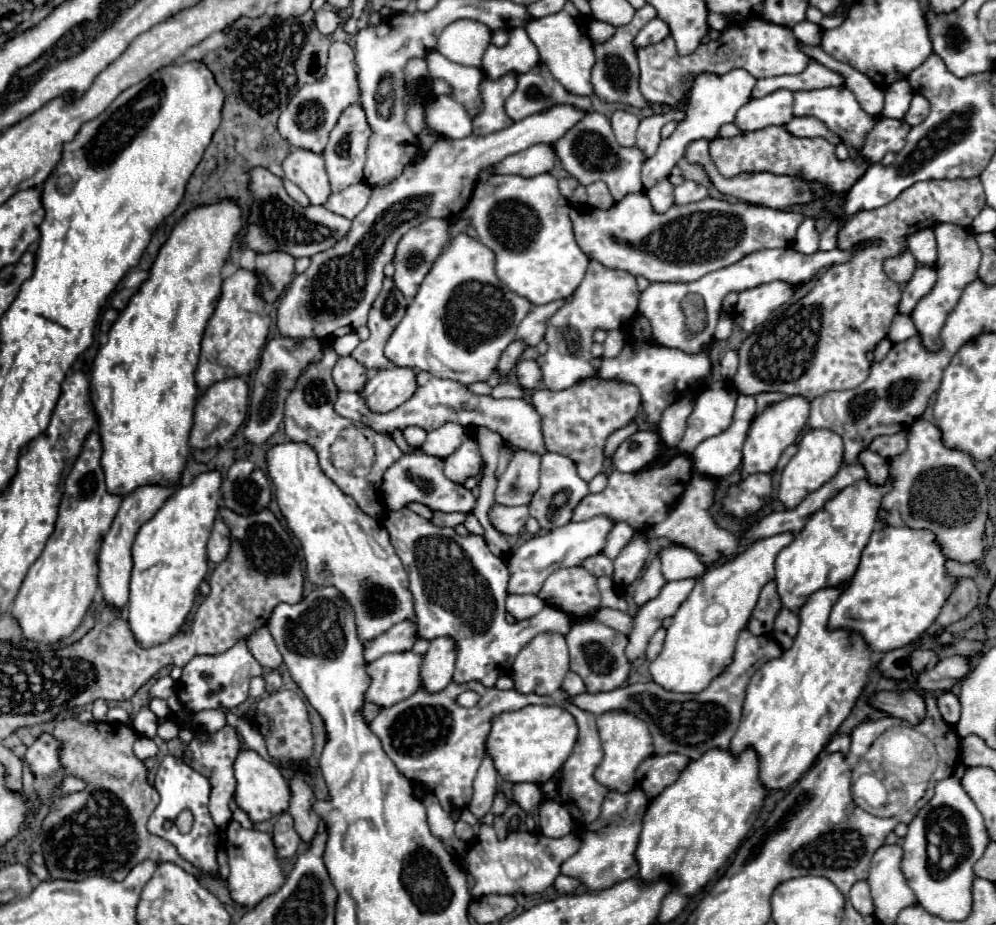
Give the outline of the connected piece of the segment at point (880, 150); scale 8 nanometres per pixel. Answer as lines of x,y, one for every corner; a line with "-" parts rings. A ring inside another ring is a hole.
880,118
874,130
866,134
866,142
862,148
858,148
858,156
866,162
880,162
886,152
900,152
904,148
908,130
910,126
904,120

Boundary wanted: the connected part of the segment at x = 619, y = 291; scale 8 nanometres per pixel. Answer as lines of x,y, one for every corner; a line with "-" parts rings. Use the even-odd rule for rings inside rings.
590,260
588,272
582,284
578,286
578,290
548,320
548,328
544,336
544,340
548,342
548,352
538,356
536,360
542,370
544,386
548,390
564,390
576,384
578,380
584,380
596,374
590,364
592,362
590,346
592,346
594,330
622,328
622,324
626,326
638,310
638,296
640,296
640,290
636,286
636,278
630,272
612,270
602,266
596,260

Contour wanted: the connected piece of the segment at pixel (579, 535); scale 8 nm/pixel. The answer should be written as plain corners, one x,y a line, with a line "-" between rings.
594,516
586,522
570,522
544,536
532,536
508,556
508,570
510,570
508,594
538,594
538,590
542,588
542,582
546,582
546,578
554,570
582,566
586,558
602,552
606,534
610,532
612,526
614,522
608,520
606,516

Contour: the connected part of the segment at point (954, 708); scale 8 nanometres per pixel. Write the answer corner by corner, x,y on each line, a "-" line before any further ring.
944,692
940,698
938,698
938,710
940,710
940,716
948,722
948,724
956,724
958,718
960,718
960,702
958,698
952,694
952,692

